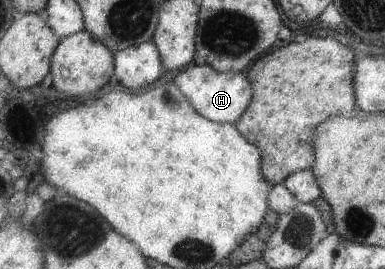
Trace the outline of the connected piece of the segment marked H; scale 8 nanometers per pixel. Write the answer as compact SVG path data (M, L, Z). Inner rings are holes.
M195 64L185 71L179 71L171 84L177 86L185 97L189 97L189 103L198 114L220 124L234 124L251 99L251 82L248 77L241 72L214 70L209 64Z

